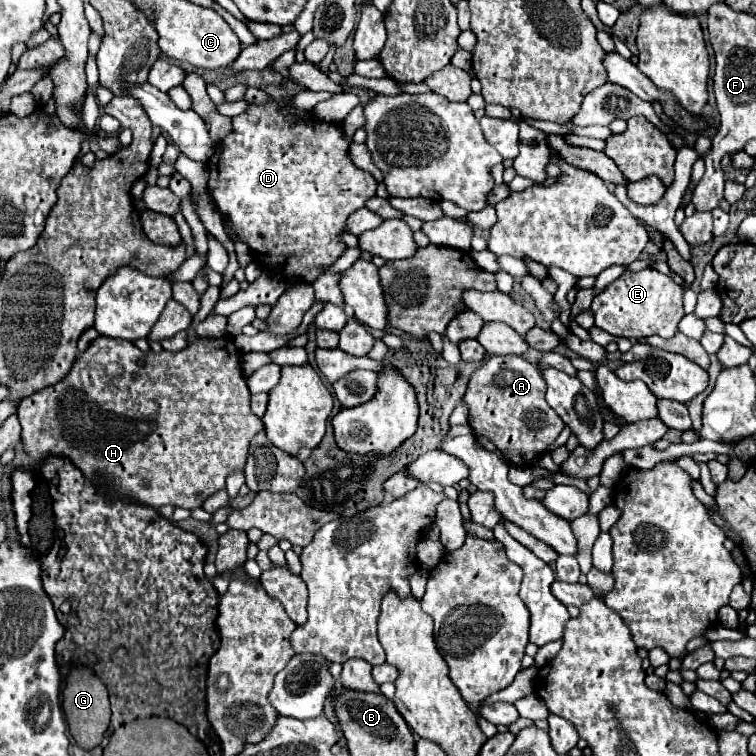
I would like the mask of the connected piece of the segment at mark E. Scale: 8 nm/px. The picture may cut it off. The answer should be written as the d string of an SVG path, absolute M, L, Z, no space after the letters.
M643 269L639 273L625 271L603 293L599 293L591 305L595 313L595 325L615 337L643 339L649 335L673 337L677 325L683 319L683 285L677 285L669 275L655 269Z

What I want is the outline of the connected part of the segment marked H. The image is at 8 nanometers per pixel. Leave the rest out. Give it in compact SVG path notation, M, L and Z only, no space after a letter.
M223 335L217 339L209 339L209 337L197 337L187 349L179 351L179 353L169 353L169 351L161 351L161 353L143 353L141 349L137 349L133 343L129 341L115 341L109 337L97 337L89 349L85 353L81 353L71 369L71 373L55 383L49 385L45 389L41 389L39 393L33 393L31 397L25 397L17 409L17 419L23 427L21 433L21 441L25 443L25 451L29 453L29 457L35 463L41 463L41 459L47 453L57 453L63 457L69 457L81 471L83 475L87 475L87 479L103 479L101 489L105 489L107 493L117 493L117 495L125 495L131 497L143 505L151 505L151 507L163 507L163 505L177 505L177 507L185 507L185 509L197 509L203 505L203 501L213 495L215 491L225 487L225 479L231 471L241 469L245 465L247 459L247 445L251 441L251 437L263 429L263 421L251 413L249 407L249 389L247 383L243 379L243 371L241 371L241 351L235 345L233 335Z

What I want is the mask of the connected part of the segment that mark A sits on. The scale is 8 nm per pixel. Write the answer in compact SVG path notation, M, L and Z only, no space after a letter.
M491 355L473 375L465 393L465 403L469 405L469 425L473 433L477 435L475 439L491 453L503 457L507 465L517 465L517 467L529 467L537 461L547 451L547 445L551 445L559 433L563 431L563 421L559 421L559 415L553 413L553 409L545 401L545 389L547 383L537 369L537 365L527 363L523 357L515 355Z

